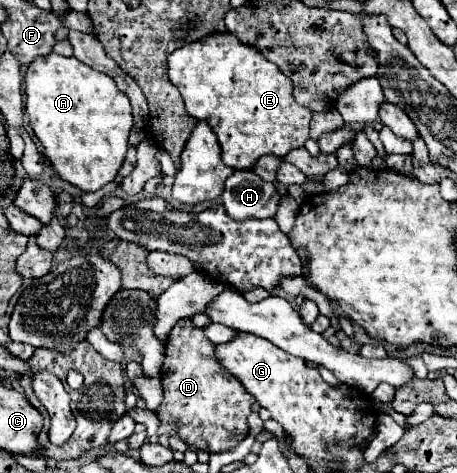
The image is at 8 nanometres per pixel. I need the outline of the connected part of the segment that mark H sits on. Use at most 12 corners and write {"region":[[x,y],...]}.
{"region":[[234,172],[222,204],[234,220],[274,218],[274,184]]}

